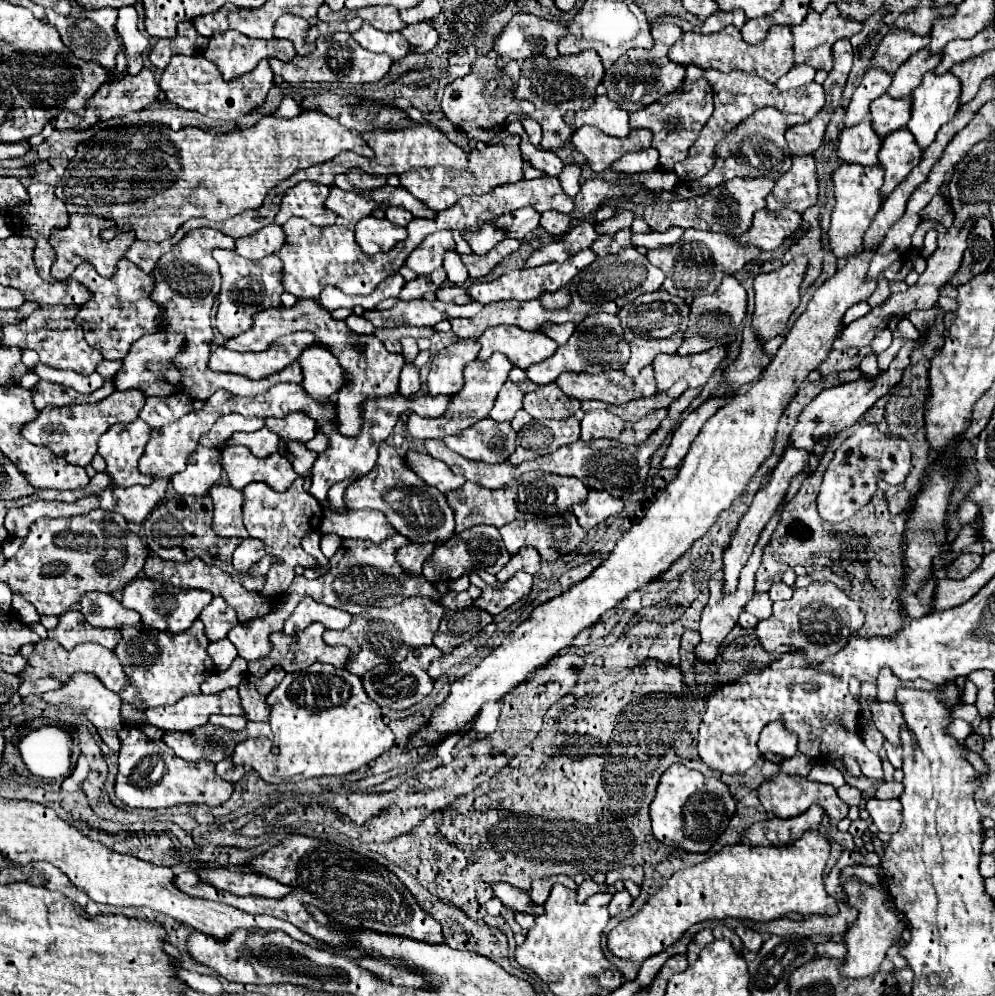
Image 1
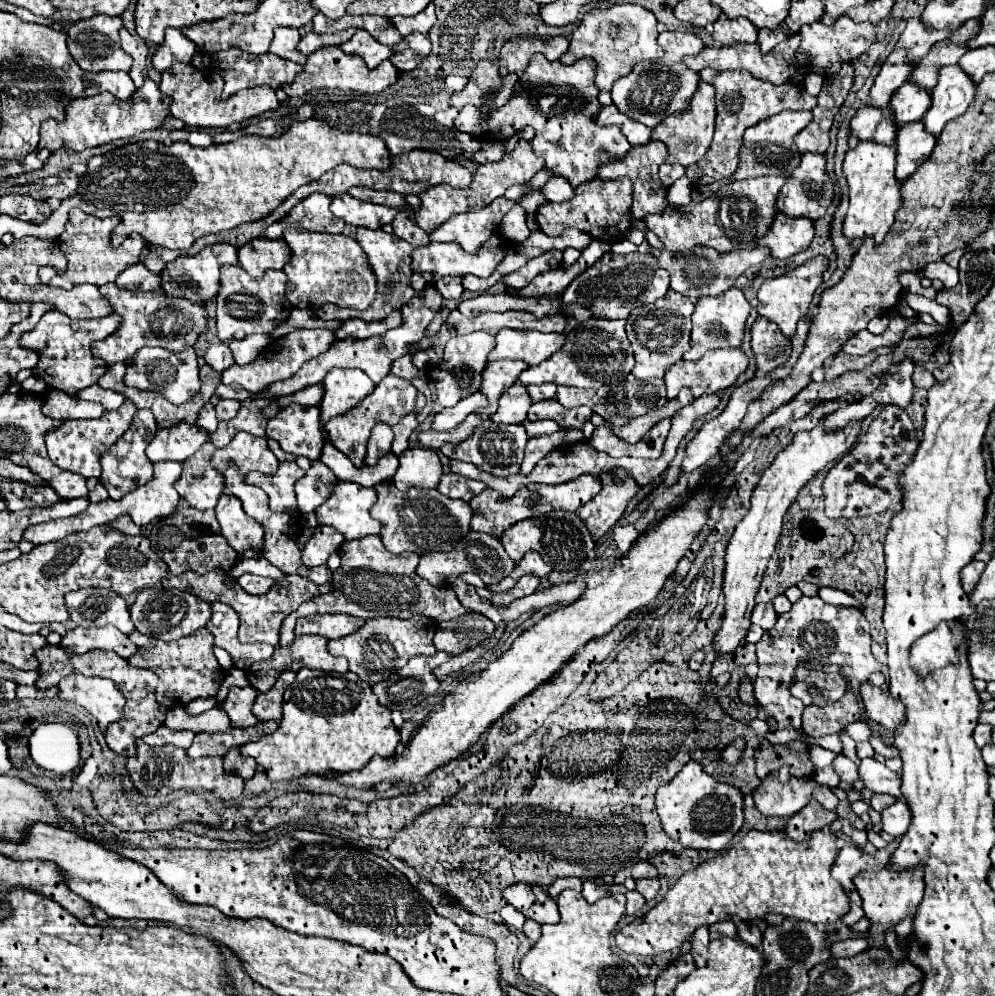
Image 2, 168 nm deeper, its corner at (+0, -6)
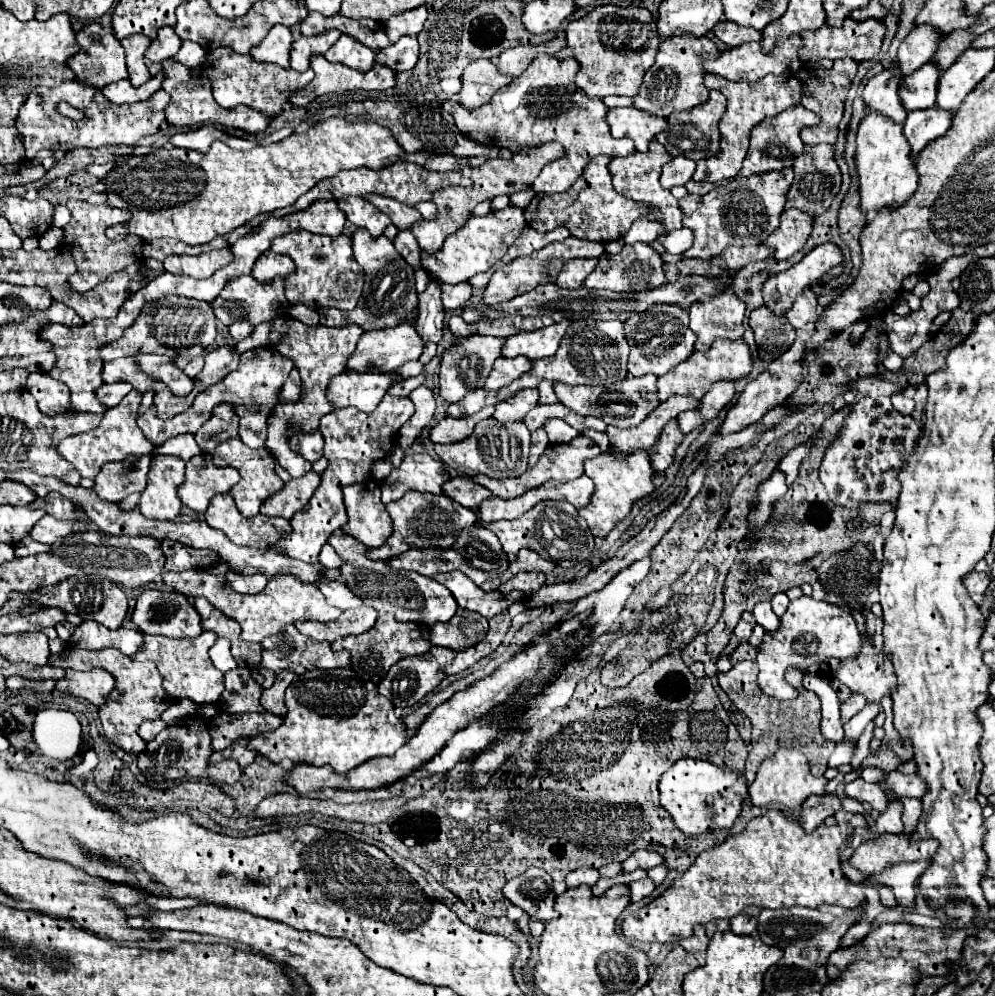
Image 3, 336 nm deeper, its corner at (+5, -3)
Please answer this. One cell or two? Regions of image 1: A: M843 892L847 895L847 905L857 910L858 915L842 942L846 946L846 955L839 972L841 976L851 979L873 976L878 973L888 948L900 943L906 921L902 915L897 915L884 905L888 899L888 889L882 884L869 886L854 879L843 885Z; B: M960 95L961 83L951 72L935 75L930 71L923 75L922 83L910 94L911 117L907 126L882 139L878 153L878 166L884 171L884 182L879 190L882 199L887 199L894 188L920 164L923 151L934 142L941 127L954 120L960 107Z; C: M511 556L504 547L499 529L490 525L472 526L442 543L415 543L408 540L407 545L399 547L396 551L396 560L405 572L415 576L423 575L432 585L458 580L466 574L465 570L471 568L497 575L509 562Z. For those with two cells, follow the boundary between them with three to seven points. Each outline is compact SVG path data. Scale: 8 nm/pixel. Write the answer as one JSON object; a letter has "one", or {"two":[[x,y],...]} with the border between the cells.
{"A":"one","B":{"two":[[906,126],[914,141],[924,150]]},"C":{"two":[[438,543],[422,564],[422,574]]}}

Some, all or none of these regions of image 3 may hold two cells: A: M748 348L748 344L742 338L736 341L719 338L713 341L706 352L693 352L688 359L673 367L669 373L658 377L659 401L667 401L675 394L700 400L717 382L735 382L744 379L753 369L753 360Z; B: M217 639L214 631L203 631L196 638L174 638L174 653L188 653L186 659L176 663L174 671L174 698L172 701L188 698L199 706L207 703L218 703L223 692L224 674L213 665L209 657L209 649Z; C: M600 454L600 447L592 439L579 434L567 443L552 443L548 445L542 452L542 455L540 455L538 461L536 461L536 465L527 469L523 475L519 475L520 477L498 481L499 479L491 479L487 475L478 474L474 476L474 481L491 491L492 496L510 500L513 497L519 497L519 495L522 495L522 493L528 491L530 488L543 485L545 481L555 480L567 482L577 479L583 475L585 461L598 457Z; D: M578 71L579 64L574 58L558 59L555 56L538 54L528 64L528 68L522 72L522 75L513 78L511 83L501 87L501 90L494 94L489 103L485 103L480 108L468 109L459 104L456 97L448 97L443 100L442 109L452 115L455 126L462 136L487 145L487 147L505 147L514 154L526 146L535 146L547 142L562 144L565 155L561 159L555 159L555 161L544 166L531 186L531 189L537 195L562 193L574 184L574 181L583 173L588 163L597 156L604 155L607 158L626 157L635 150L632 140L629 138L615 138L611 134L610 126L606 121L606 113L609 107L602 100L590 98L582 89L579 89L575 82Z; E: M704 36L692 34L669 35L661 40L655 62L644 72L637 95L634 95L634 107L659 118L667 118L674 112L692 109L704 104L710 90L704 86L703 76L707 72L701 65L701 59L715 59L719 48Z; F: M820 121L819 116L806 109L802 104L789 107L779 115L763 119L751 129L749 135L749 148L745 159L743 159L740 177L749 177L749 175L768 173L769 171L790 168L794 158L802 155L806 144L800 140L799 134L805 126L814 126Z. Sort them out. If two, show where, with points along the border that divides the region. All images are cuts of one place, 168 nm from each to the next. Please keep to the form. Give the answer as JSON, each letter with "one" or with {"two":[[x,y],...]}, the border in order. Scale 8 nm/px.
{"A":"one","B":"one","C":"one","D":"one","E":"one","F":"one"}

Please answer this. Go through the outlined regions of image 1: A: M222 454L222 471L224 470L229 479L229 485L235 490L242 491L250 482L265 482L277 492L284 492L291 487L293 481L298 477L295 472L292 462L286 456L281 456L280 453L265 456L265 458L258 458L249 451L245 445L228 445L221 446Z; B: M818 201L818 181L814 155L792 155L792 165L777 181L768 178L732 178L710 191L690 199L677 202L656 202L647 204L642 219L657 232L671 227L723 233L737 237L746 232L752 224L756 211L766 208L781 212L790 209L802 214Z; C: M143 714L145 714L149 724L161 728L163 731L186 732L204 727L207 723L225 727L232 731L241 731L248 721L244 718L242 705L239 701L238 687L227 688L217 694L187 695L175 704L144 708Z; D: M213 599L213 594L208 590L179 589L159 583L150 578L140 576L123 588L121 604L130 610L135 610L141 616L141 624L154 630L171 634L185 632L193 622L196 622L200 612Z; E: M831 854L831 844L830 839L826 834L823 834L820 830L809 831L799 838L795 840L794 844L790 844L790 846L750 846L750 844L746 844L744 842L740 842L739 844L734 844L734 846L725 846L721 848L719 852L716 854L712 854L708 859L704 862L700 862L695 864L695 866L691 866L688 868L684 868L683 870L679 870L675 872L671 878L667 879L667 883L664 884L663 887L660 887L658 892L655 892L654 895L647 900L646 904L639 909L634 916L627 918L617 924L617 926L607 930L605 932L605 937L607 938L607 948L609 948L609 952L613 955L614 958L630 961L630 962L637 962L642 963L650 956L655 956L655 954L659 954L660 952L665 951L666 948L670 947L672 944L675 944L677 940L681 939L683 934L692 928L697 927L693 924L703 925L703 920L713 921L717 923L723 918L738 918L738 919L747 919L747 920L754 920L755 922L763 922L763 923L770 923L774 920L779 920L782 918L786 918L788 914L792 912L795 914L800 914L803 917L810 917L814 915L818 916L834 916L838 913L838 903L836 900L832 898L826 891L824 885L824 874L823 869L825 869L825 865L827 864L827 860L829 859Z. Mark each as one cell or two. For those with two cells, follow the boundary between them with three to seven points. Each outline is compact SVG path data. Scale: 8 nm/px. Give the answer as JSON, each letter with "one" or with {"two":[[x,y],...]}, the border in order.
{"A":"one","B":{"two":[[774,181],[773,187],[765,198],[766,207]]},"C":{"two":[[243,715],[213,714],[208,719],[208,722]]},"D":"one","E":"one"}

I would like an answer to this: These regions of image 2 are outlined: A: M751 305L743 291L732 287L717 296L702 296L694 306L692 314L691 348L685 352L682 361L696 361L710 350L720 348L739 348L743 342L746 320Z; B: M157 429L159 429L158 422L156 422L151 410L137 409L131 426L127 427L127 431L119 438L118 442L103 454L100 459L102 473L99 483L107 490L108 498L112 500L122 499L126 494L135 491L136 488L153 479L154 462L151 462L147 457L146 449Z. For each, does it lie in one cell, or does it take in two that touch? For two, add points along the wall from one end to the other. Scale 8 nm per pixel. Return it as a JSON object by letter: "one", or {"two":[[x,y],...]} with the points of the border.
{"A":"one","B":"one"}

